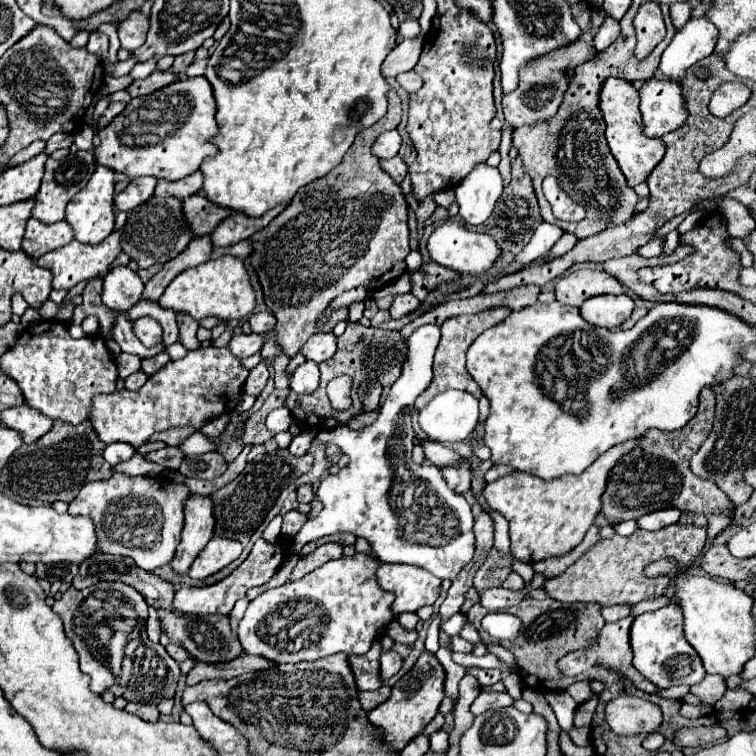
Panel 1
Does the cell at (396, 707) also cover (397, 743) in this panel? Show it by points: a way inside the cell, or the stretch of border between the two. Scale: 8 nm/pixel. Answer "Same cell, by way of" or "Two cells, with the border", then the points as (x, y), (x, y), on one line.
Same cell, by way of (395, 720)

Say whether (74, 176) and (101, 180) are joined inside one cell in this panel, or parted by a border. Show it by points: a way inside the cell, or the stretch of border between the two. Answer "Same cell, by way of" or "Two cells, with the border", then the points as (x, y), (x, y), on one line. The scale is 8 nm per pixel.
Two cells, with the border (65, 220), (68, 203), (76, 193), (79, 193), (86, 186), (90, 177), (94, 174), (97, 164)

